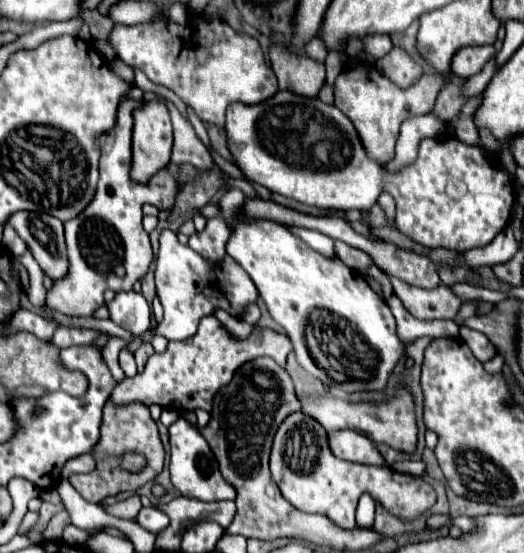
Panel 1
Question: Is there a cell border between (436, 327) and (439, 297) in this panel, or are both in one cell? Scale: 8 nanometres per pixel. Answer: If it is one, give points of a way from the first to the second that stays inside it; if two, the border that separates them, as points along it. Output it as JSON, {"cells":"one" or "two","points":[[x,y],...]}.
{"cells":"two","points":[[394,295],[399,297],[399,300],[401,300],[412,316],[420,320],[454,319]]}

